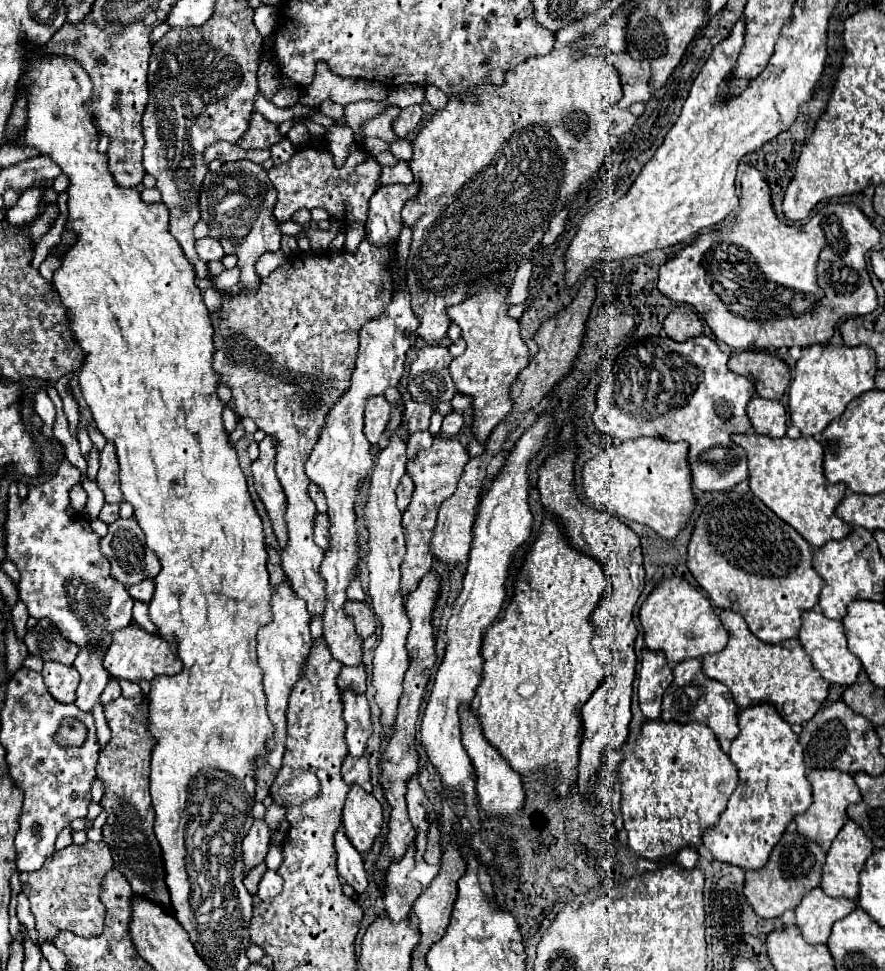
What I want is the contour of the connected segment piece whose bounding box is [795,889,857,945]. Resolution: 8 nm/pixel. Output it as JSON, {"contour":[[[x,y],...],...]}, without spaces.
{"contour":[[[813,889],[795,909],[797,927],[807,943],[827,943],[833,923],[849,915],[855,907],[857,903],[851,899],[835,899],[825,895],[821,889]]]}

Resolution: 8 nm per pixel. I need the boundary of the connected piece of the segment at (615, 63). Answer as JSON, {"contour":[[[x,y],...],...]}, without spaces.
{"contour":[[[607,53],[607,61],[619,73],[621,79],[623,99],[619,101],[619,107],[627,109],[631,103],[647,103],[651,97],[651,65],[647,61],[635,61],[627,53]]]}

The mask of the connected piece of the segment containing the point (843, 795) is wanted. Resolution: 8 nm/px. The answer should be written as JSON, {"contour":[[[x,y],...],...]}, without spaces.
{"contour":[[[813,769],[809,773],[809,781],[813,785],[813,803],[803,815],[795,817],[795,825],[801,835],[815,839],[821,847],[827,849],[847,821],[847,807],[851,803],[861,801],[861,791],[853,779],[853,775],[839,771],[839,769]]]}

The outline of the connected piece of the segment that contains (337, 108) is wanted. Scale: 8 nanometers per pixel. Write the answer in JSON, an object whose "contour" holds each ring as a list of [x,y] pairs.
{"contour":[[[323,101],[321,105],[319,105],[319,111],[323,113],[323,115],[327,115],[327,117],[331,117],[335,123],[339,123],[339,125],[347,125],[345,123],[345,115],[343,115],[343,105],[337,105],[337,103],[333,103],[333,101]]]}

